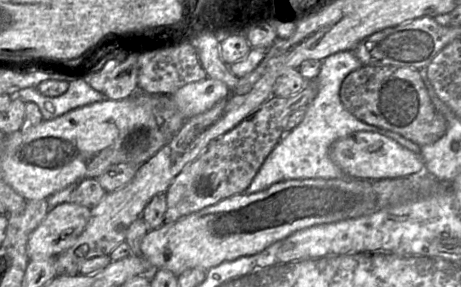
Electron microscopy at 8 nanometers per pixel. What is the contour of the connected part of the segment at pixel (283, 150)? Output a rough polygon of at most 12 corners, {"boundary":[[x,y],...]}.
{"boundary":[[352,51],[321,61],[317,94],[243,194],[290,179],[348,178],[330,146],[387,130],[345,108],[343,80],[363,64]]}

